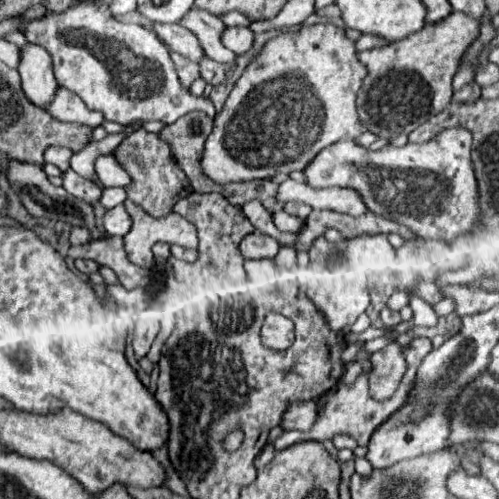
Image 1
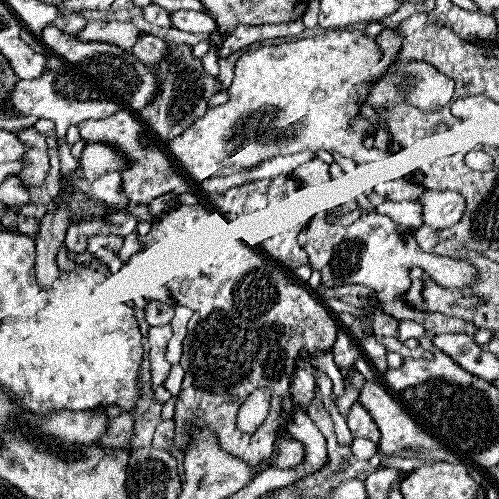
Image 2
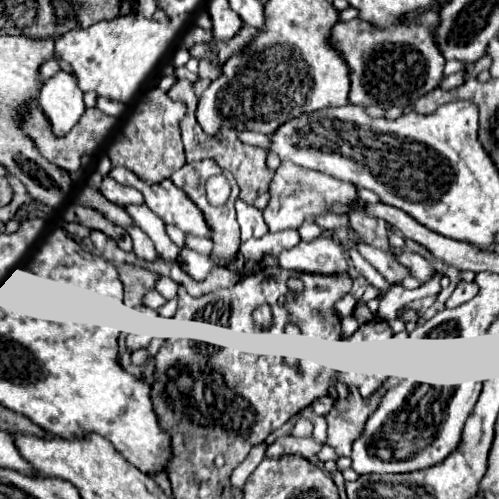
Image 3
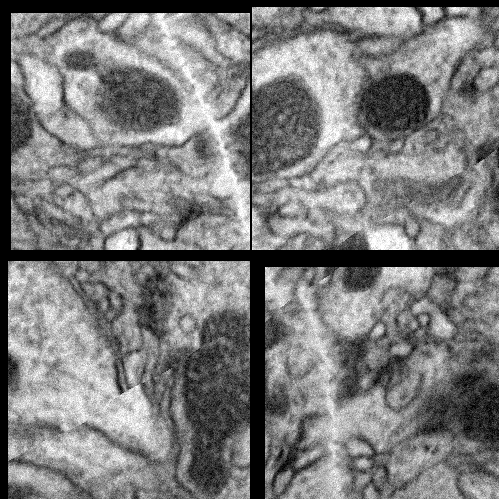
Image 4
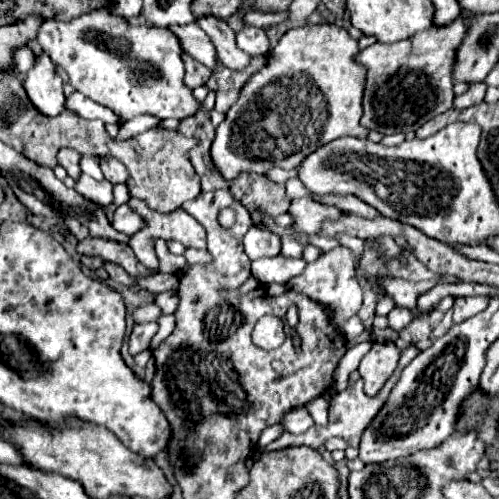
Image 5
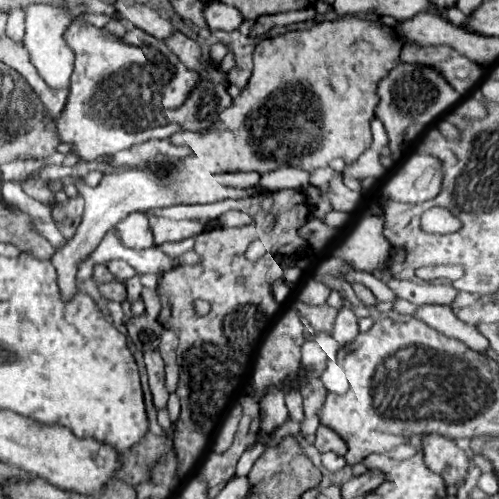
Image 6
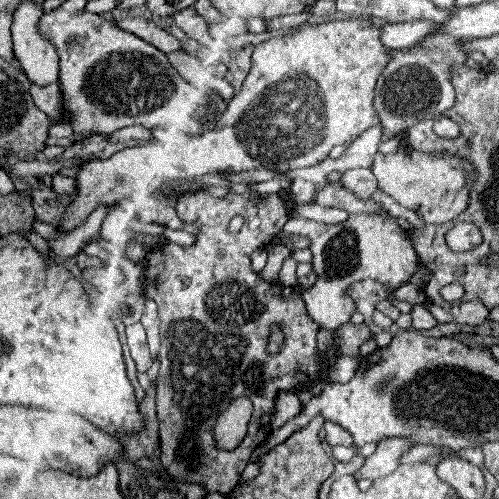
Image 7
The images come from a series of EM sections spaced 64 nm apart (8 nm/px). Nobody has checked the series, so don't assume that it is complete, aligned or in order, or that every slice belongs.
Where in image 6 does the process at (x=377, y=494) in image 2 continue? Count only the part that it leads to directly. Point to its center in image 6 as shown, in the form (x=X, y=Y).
(x=358, y=487)

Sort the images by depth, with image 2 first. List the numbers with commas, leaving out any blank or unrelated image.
2, 6, 7, 4, 1, 5, 3

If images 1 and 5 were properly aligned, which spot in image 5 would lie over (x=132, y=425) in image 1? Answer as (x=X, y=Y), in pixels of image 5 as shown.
(x=125, y=427)

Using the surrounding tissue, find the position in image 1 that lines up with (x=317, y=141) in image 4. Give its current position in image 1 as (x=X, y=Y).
(x=320, y=137)

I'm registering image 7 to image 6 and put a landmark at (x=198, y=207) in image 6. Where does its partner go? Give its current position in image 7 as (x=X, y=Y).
(x=184, y=183)

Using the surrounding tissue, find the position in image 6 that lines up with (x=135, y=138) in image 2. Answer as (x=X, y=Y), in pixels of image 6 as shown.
(x=154, y=173)

